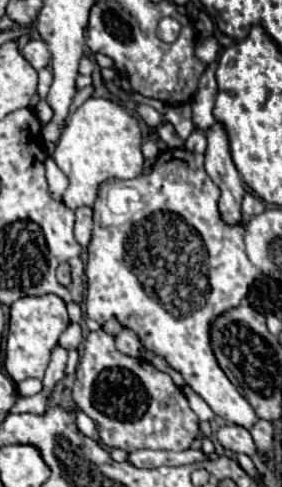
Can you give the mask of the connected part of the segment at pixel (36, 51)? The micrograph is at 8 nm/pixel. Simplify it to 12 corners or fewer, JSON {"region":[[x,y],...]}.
{"region":[[29,40],[21,54],[35,68],[49,66],[51,52],[43,40]]}

